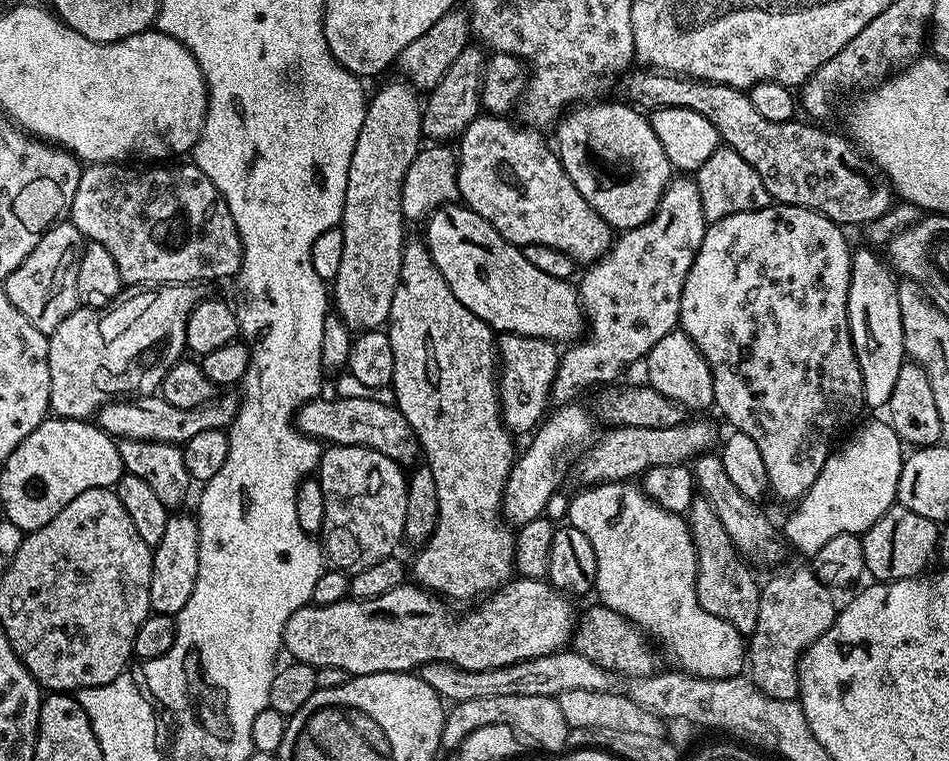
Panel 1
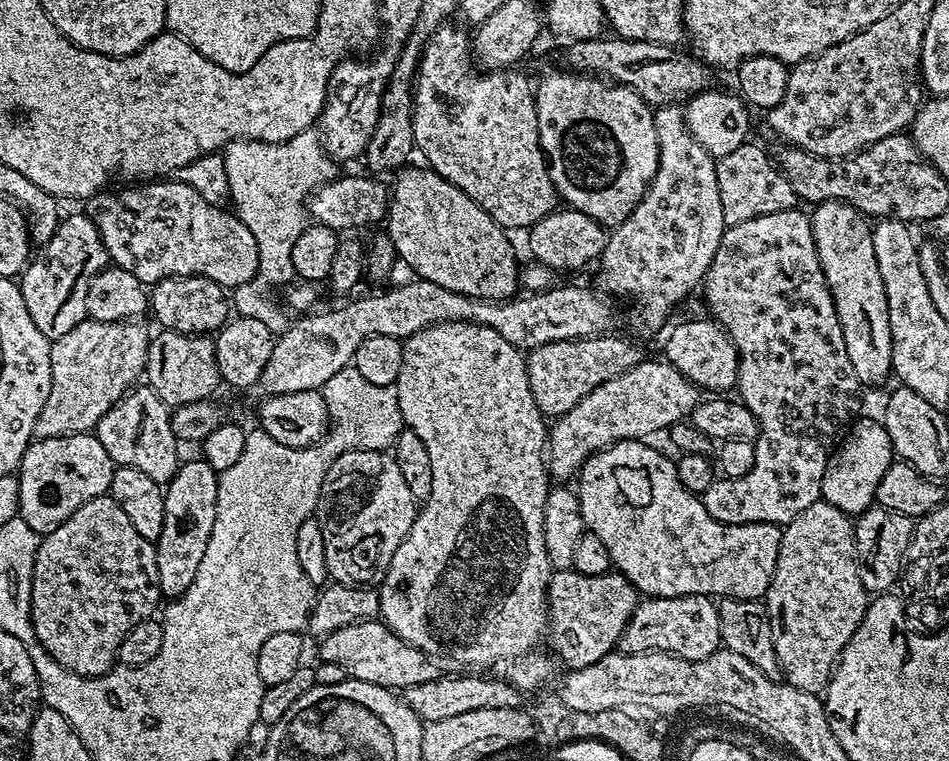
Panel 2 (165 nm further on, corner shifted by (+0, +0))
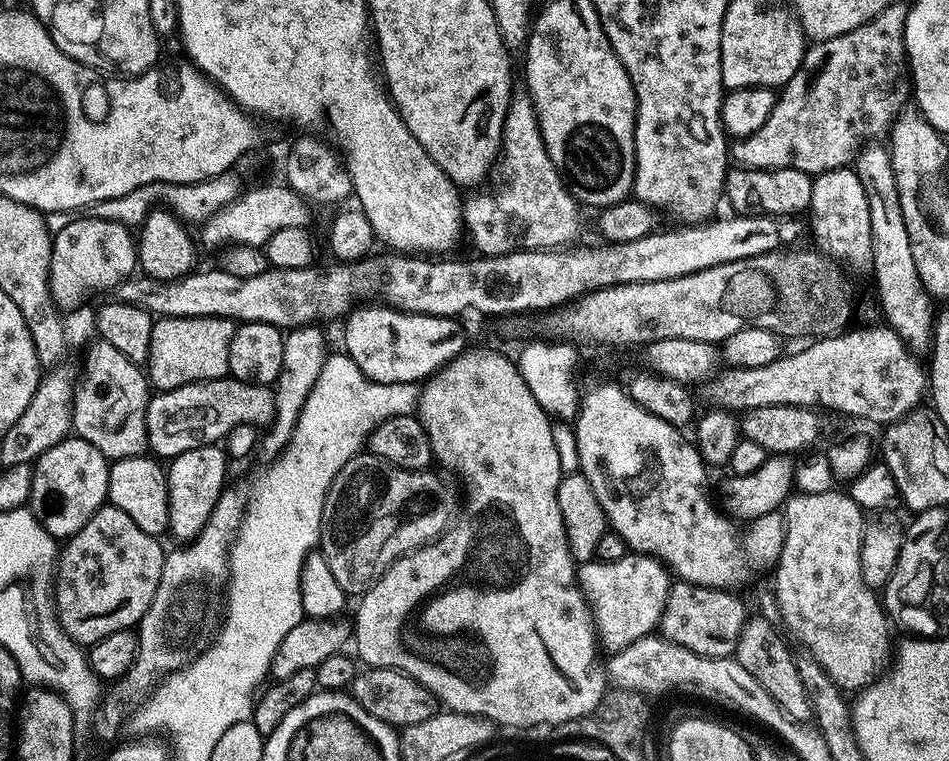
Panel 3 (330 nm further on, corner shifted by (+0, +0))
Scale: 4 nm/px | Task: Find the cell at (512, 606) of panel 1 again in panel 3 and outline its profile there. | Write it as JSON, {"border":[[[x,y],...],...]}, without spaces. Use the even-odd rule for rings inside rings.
{"border":[[[627,554],[618,561],[593,559],[579,565],[578,587],[592,615],[592,626],[599,647],[605,653],[620,652],[643,636],[657,631],[660,615],[670,591],[669,569],[659,560],[643,554]]]}

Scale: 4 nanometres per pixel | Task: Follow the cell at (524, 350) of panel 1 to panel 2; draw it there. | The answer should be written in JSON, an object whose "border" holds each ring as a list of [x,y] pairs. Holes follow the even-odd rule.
{"border":[[[616,334],[538,346],[526,356],[528,381],[534,394],[534,402],[545,417],[560,417],[576,406],[586,394],[590,394],[591,390],[640,364],[645,356],[646,352],[638,345],[616,337]]]}

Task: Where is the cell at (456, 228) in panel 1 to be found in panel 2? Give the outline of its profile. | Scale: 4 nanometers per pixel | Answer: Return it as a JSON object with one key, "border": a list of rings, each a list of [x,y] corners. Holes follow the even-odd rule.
{"border":[[[404,166],[395,173],[396,185],[391,185],[390,199],[386,205],[386,234],[392,240],[392,245],[396,248],[397,257],[401,261],[404,260],[413,268],[415,275],[421,280],[429,280],[438,286],[446,286],[446,290],[454,290],[458,294],[466,294],[473,296],[479,300],[506,300],[517,295],[518,289],[518,268],[516,270],[516,252],[512,249],[512,244],[508,241],[509,233],[501,228],[499,224],[495,224],[490,218],[490,214],[486,214],[480,209],[476,203],[464,193],[458,190],[458,186],[454,186],[448,180],[443,180],[438,173],[429,170],[427,167],[412,168],[413,166]]]}

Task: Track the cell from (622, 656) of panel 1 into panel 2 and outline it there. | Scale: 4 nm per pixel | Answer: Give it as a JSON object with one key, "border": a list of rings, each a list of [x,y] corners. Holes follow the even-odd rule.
{"border":[[[650,596],[637,603],[630,622],[620,635],[619,651],[626,654],[642,654],[643,652],[669,652],[671,656],[678,656],[682,660],[705,660],[710,654],[721,651],[720,623],[718,622],[718,604],[710,596],[675,596],[662,598]]]}

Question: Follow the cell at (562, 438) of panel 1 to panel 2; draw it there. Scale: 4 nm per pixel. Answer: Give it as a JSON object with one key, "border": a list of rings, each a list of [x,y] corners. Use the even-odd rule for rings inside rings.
{"border":[[[663,358],[643,359],[632,369],[610,378],[609,381],[603,382],[596,389],[591,390],[590,394],[586,394],[576,406],[553,421],[554,426],[549,427],[546,436],[546,467],[551,479],[556,482],[564,482],[567,481],[564,479],[570,476],[575,477],[589,456],[593,456],[595,452],[600,452],[612,444],[623,440],[647,441],[652,438],[648,436],[654,435],[655,432],[663,433],[672,425],[687,421],[691,417],[692,411],[700,404],[701,399],[701,389],[697,388],[694,382],[690,382],[690,378],[678,374],[678,370],[674,370],[674,366],[667,360]]]}

